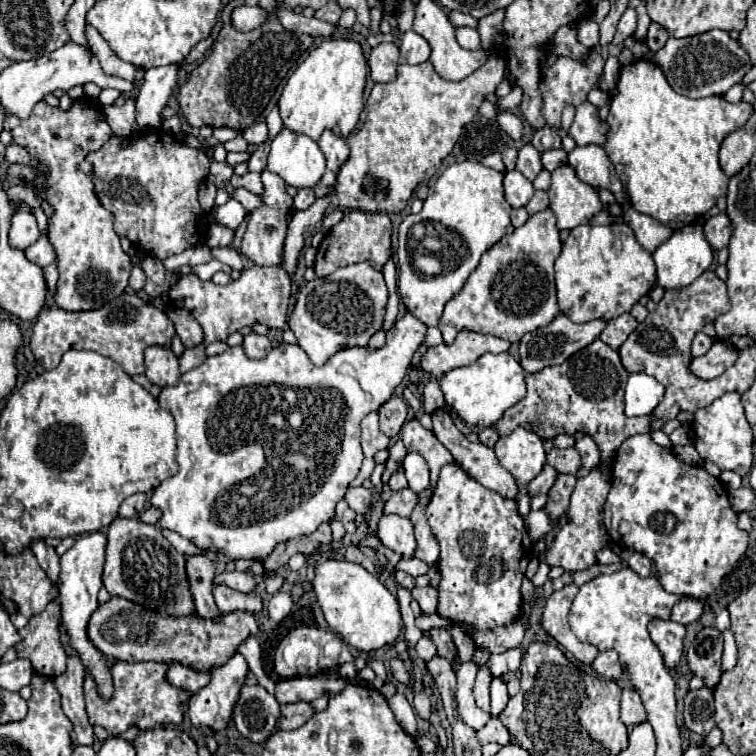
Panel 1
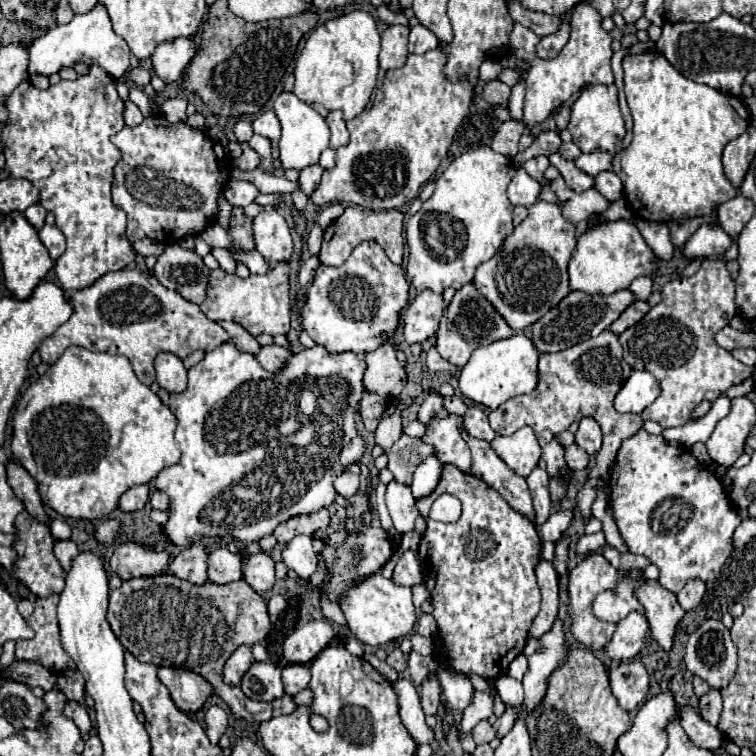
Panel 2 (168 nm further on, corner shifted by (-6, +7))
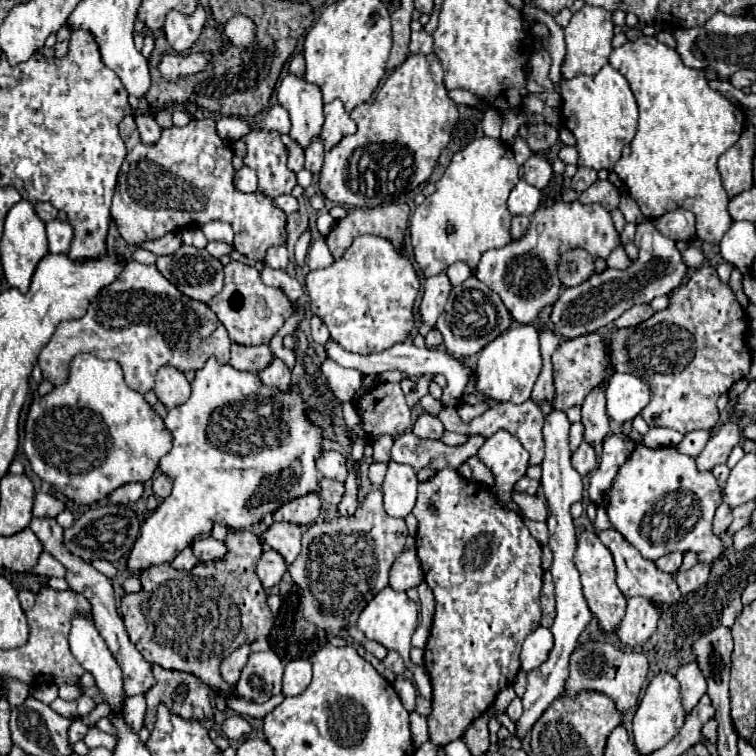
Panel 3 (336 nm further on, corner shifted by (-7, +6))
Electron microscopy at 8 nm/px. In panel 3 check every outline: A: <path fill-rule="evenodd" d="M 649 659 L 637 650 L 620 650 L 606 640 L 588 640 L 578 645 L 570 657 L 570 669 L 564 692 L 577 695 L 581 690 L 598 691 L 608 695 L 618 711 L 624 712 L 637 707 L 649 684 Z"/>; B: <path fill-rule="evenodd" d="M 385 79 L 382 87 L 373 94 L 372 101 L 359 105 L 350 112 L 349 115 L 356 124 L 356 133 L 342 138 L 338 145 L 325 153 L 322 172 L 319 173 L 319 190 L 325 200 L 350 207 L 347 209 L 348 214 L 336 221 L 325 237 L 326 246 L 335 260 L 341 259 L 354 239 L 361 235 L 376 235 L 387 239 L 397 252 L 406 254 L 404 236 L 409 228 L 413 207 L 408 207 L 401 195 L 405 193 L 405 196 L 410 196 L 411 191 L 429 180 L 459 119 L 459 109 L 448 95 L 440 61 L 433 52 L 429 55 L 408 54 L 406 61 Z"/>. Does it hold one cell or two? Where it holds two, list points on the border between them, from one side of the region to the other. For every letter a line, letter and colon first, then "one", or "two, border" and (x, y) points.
A: one
B: two, border (401, 199), (399, 198), (394, 202), (383, 205), (350, 208)

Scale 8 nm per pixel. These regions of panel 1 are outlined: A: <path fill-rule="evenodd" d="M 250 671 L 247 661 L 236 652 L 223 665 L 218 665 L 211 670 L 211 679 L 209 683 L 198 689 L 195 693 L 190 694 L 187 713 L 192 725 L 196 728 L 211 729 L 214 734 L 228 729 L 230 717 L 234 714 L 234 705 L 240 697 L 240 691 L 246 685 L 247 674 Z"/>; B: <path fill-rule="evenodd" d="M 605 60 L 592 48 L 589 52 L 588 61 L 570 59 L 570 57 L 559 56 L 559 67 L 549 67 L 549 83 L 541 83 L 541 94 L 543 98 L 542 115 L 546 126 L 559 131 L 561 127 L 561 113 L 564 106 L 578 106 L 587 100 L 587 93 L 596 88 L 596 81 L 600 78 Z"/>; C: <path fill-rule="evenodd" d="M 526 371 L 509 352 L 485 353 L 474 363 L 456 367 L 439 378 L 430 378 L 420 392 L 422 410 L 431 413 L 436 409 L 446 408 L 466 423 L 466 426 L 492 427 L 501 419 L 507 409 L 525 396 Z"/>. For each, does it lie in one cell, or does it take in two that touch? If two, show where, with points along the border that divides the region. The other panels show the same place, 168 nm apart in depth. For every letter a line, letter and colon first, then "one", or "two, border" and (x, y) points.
A: one
B: one
C: two, border (439, 378), (439, 385), (446, 407)

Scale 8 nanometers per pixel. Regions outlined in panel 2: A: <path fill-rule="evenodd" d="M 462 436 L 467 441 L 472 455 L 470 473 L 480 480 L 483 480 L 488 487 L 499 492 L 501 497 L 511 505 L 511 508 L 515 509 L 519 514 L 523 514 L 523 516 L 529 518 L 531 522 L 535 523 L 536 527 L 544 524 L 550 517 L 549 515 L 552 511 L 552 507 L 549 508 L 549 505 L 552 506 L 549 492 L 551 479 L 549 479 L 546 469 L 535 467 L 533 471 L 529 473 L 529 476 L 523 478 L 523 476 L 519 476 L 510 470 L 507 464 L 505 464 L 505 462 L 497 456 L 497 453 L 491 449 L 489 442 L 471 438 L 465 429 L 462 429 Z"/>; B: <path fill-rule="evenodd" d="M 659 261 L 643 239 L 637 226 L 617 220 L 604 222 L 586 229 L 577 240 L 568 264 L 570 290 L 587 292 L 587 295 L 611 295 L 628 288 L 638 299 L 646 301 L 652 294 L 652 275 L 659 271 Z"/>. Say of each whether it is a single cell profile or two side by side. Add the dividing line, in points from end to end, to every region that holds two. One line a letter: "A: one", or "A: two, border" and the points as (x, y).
A: two, border (526, 478), (525, 481), (535, 512), (535, 522)
B: two, border (651, 275), (638, 275), (630, 282), (630, 288)

